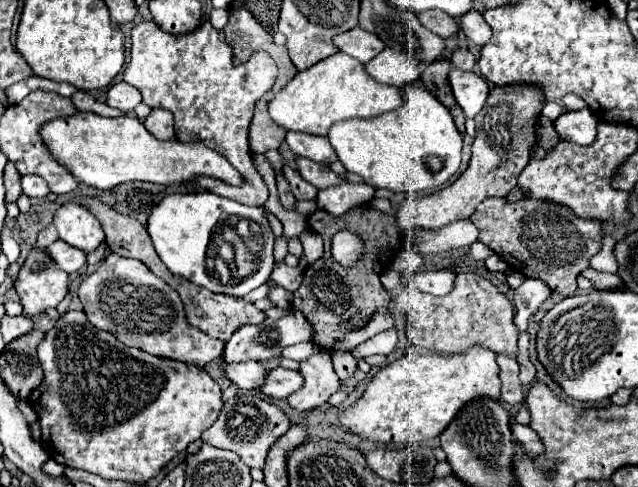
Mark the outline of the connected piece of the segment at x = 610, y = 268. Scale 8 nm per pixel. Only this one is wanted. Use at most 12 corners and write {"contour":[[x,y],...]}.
{"contour":[[604,236],[602,250],[590,260],[598,272],[616,274],[614,236]]}

